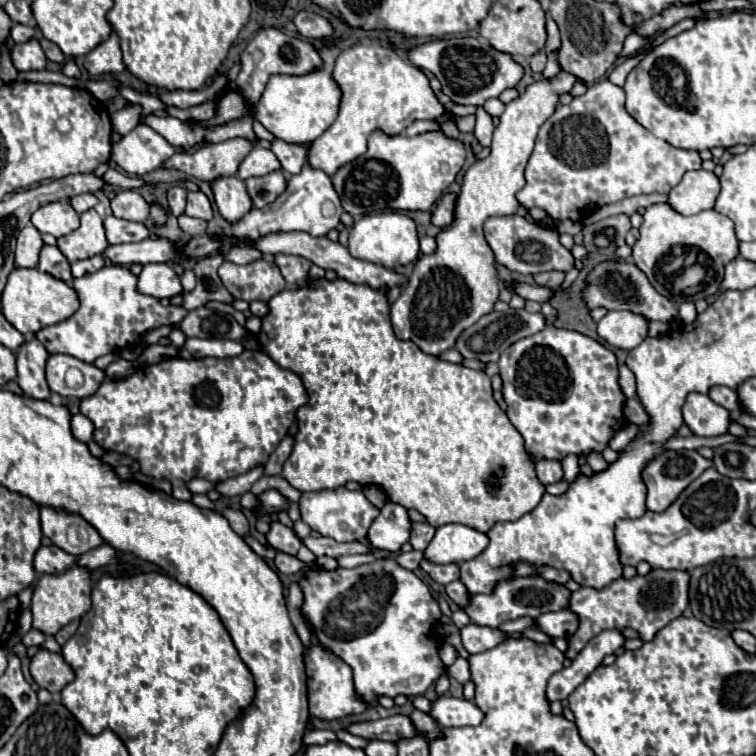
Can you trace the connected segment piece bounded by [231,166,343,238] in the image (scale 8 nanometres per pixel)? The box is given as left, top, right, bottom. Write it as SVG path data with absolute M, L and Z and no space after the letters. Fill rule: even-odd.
M303 166L299 174L287 178L287 188L275 202L267 204L265 208L253 208L245 218L231 226L231 234L239 234L239 238L259 238L259 234L297 230L307 232L311 236L327 236L329 230L337 228L341 214L343 208L339 196L333 190L331 178L323 170Z

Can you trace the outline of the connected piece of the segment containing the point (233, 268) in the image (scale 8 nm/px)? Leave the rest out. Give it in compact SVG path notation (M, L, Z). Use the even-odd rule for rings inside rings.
M259 258L245 266L225 260L219 266L219 278L233 298L241 298L245 302L267 302L287 286L277 264L265 258Z

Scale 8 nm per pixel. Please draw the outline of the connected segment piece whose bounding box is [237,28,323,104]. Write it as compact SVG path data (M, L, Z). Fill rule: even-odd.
M277 28L259 30L255 34L255 38L243 50L239 62L241 62L241 72L237 76L237 86L239 86L241 96L251 104L259 102L269 76L273 76L273 74L303 76L303 74L309 74L309 72L315 72L315 70L323 68L323 58L319 56L319 52L315 50L315 46L311 42L307 42L303 38L287 36Z

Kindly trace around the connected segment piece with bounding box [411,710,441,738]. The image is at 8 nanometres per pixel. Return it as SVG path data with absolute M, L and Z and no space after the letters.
M413 710L411 720L415 722L415 726L419 726L419 730L423 730L423 734L427 734L427 738L435 738L435 734L441 734L435 720L421 710Z

